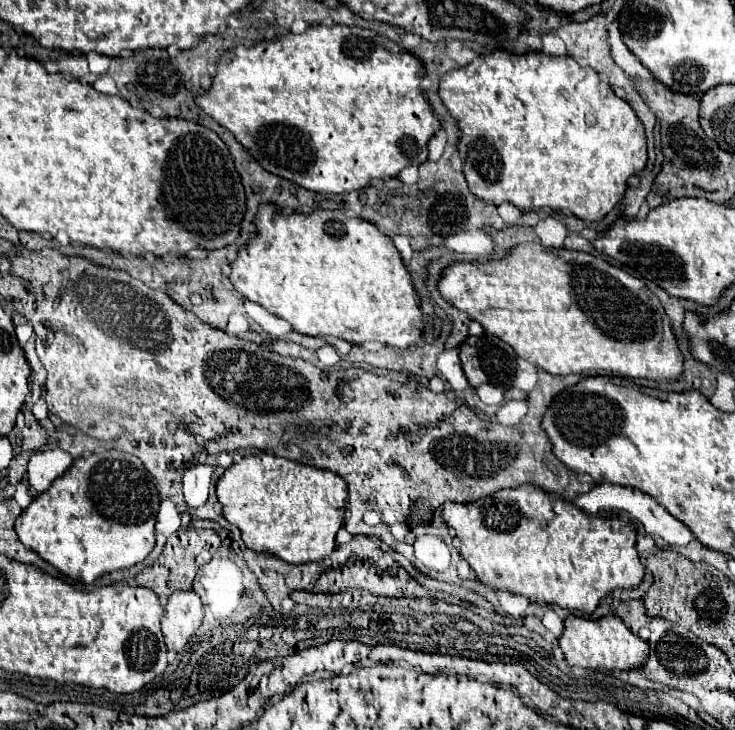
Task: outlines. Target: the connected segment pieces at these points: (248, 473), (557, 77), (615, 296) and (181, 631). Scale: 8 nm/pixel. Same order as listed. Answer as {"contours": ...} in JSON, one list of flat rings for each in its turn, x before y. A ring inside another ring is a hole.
{"contours":[[[257,453,233,463,215,487,217,499,223,505,223,517,241,529,241,537,249,549,271,553,297,565,331,555,335,535,343,525,347,497,347,483,333,471]],[[493,49,491,53,479,55,479,59,473,59,469,65,445,73,439,83,439,97,441,97,443,105,447,107,447,111,451,113,451,117,457,121,457,127,461,133,457,149,463,159,463,175,469,183,469,189,473,195,477,195,485,203,493,203,493,205,513,203,515,207,525,209,525,211,539,209,539,207,569,209,573,215,577,215,581,219,597,221,603,215,607,215,615,207,615,203,623,197,627,179,635,171,641,171,647,163,647,143,645,143,643,125,637,119,637,115,633,113,633,109,627,105,625,99,617,97,615,91,607,83,603,83,601,77,591,67,579,65,579,61,575,61,571,55,553,57,543,51,529,51,529,53,517,55,517,53,509,53,505,49]],[[521,243,511,247,501,259,457,261,445,267,437,289,447,303,481,323,485,333,509,343,521,359,553,375,601,371,673,381,683,371,683,357,657,295,649,291,641,279,631,277,591,253,551,249,541,243]],[[177,591,169,597,161,617,163,637,169,651,181,651,203,621,203,605,197,593]]]}

